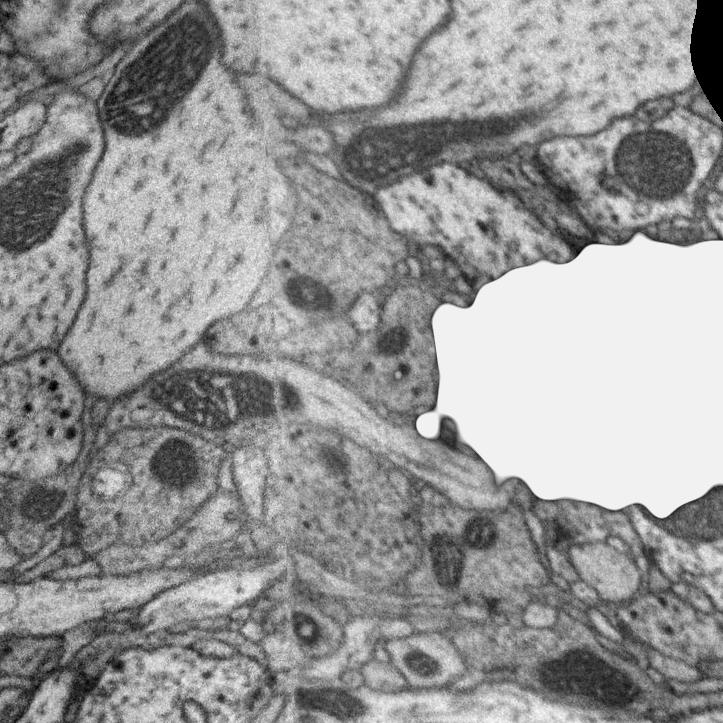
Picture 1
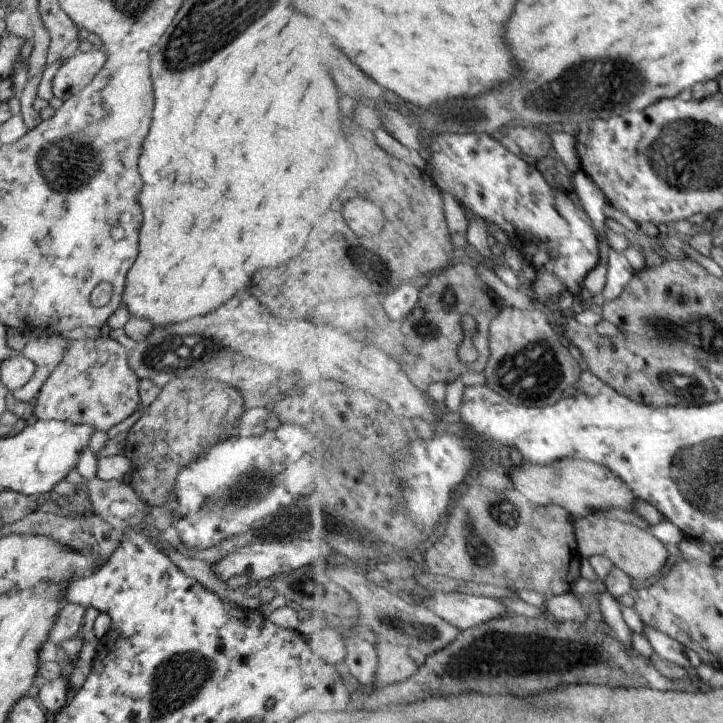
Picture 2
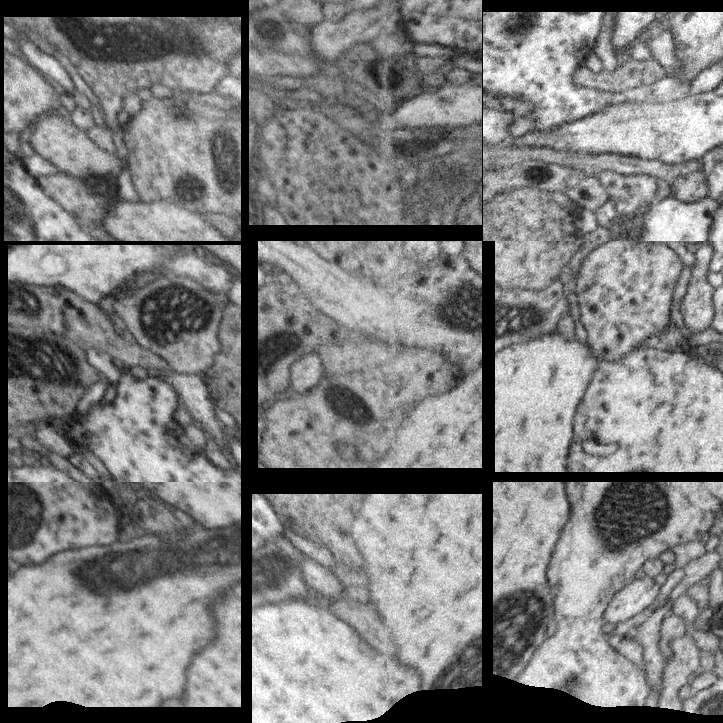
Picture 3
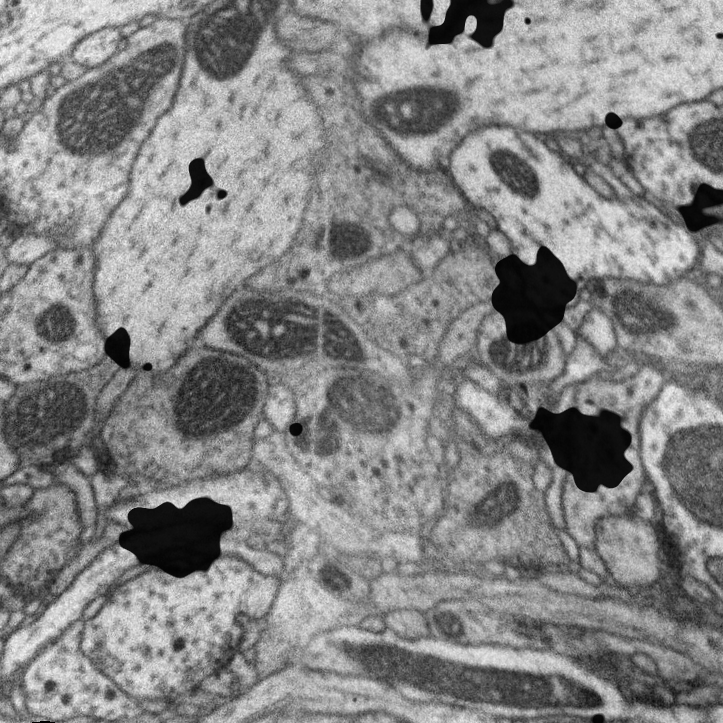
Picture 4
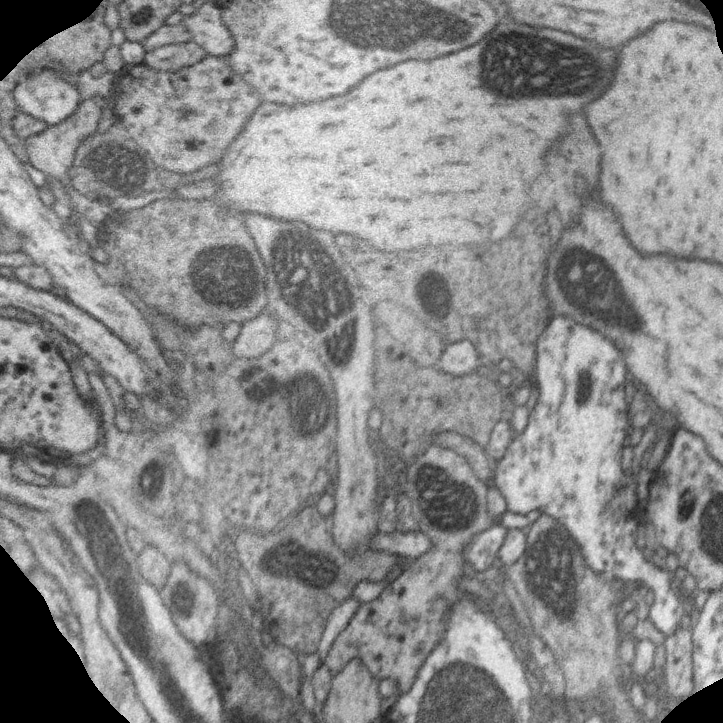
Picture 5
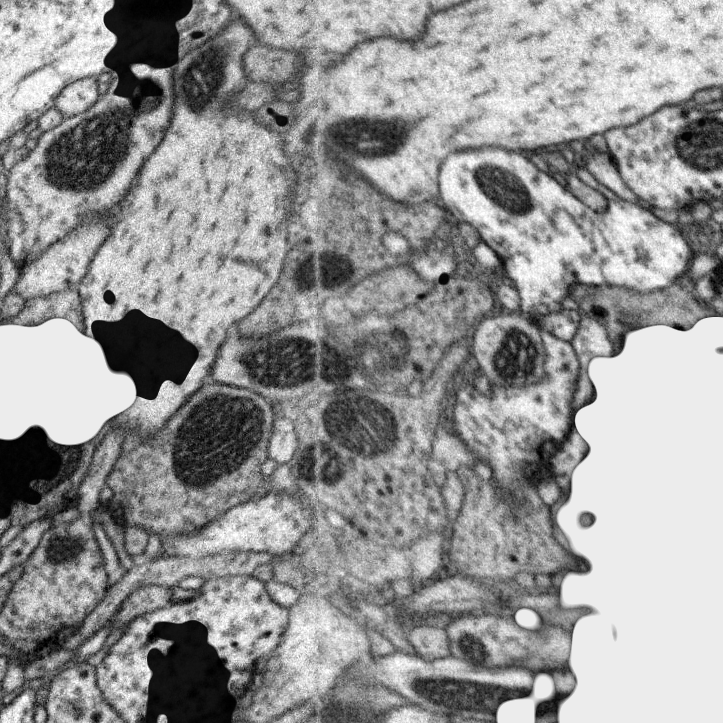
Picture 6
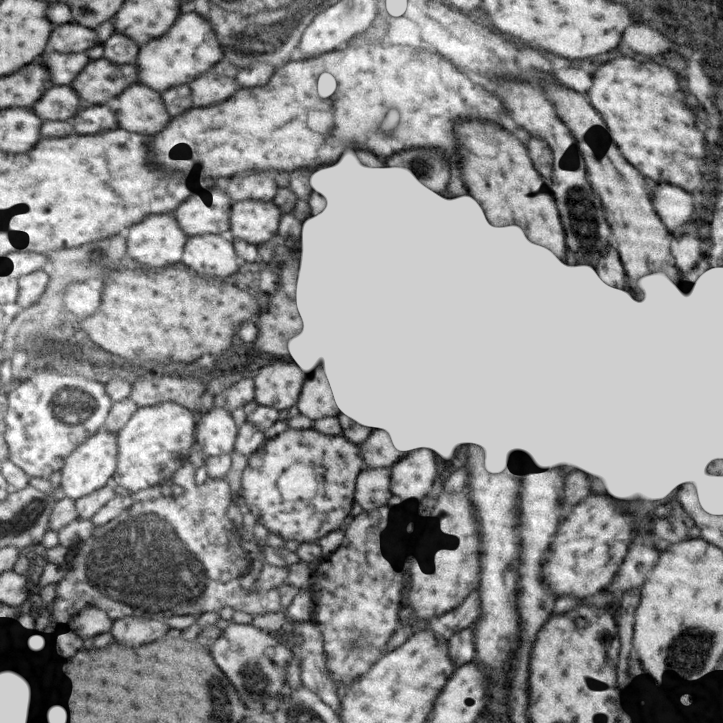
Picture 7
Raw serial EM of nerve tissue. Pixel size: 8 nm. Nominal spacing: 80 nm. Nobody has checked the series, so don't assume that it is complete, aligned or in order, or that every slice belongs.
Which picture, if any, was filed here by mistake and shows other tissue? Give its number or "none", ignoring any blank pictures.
7

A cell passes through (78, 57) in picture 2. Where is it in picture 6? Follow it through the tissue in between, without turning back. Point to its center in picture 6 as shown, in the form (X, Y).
(79, 97)

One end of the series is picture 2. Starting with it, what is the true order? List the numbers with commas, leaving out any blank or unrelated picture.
2, 3, 1, 5, 4, 6

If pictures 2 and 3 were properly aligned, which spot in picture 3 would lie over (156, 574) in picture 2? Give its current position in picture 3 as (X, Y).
(540, 119)

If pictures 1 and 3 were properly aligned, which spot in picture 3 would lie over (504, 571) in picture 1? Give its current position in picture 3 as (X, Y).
(165, 148)

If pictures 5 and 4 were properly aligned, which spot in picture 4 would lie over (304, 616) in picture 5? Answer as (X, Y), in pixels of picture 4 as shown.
(531, 537)

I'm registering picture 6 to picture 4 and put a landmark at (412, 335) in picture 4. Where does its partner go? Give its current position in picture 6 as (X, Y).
(409, 357)

